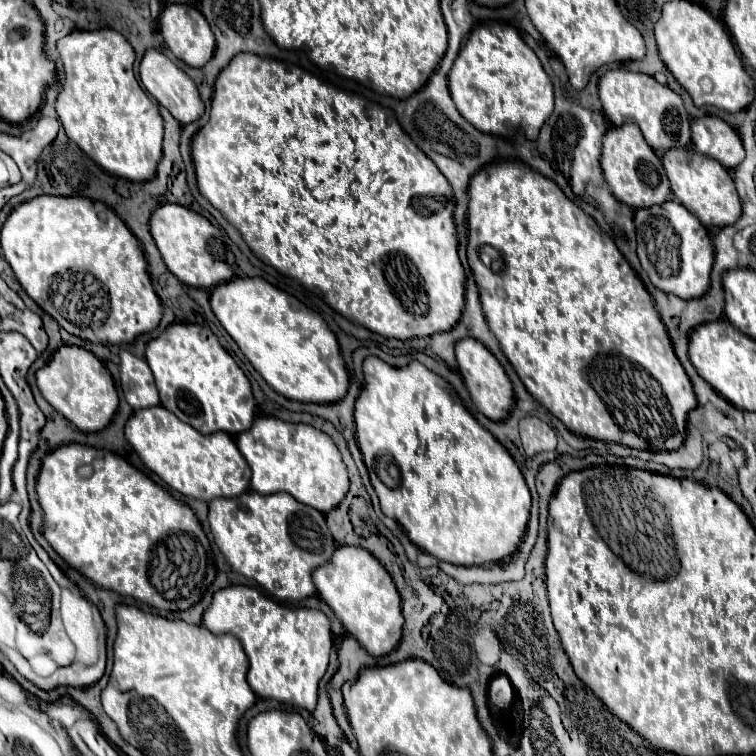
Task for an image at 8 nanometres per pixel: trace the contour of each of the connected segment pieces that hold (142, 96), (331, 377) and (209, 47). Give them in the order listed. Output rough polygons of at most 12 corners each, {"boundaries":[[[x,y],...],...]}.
{"boundaries":[[[113,29],[57,41],[55,111],[97,165],[149,181],[163,119]],[[261,277],[211,309],[283,397],[337,403],[349,373],[325,319]],[[165,5],[159,31],[191,67],[213,57],[215,37],[193,5]]]}

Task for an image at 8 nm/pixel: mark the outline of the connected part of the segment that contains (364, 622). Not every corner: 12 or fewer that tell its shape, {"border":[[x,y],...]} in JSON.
{"border":[[363,547],[313,573],[321,599],[371,655],[401,641],[401,597]]}

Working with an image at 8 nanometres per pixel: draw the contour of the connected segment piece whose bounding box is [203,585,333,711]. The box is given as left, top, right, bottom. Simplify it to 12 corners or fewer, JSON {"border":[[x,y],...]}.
{"border":[[255,587],[213,595],[203,625],[249,657],[255,695],[307,711],[333,647],[323,611]]}

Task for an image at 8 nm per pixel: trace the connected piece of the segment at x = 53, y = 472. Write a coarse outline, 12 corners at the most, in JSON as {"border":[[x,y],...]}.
{"border":[[123,457],[43,459],[43,535],[103,589],[185,611],[215,579],[193,509]]}

